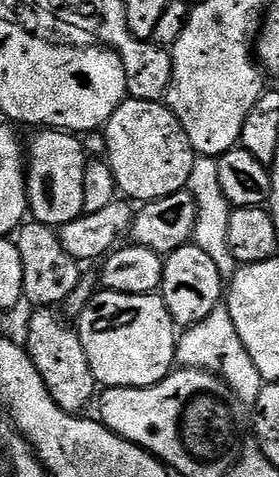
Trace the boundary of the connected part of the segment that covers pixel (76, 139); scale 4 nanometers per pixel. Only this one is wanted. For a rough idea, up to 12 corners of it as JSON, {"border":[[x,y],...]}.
{"border":[[79,135],[26,144],[28,211],[57,230],[84,215]]}

